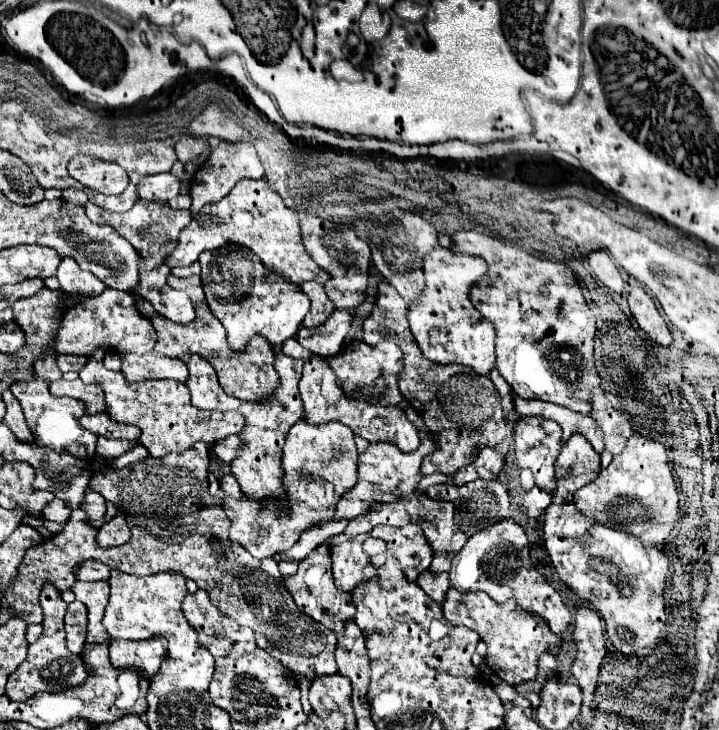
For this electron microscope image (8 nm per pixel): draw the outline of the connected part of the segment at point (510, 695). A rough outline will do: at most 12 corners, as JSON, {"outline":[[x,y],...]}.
{"outline":[[506,682],[494,686],[502,702],[530,708],[530,702]]}

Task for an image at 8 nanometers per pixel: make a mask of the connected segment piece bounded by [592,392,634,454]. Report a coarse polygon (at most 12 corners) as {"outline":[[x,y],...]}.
{"outline":[[602,392],[592,418],[602,426],[606,450],[618,454],[632,436],[628,418]]}

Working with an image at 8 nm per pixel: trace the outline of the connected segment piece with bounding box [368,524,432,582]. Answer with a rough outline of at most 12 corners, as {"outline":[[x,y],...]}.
{"outline":[[418,524],[376,526],[410,582],[428,570],[432,552]]}

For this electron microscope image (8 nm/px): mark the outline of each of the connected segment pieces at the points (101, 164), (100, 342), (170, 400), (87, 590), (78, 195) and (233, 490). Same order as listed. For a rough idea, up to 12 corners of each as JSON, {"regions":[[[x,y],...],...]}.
{"regions":[[[74,156],[68,174],[106,196],[128,186],[126,170],[94,156]],[[106,288],[72,306],[58,354],[146,354],[156,344],[132,296]],[[94,354],[106,414],[140,428],[152,458],[240,434],[240,412],[202,412],[178,380],[128,382]],[[76,580],[70,590],[88,608],[88,644],[110,642],[102,628],[108,584]],[[67,188],[62,199],[84,206],[88,196],[84,191]],[[232,472],[220,478],[220,488],[234,498],[242,498]]]}

